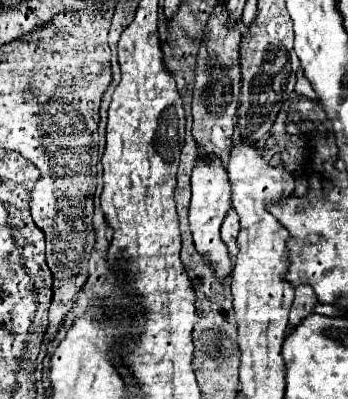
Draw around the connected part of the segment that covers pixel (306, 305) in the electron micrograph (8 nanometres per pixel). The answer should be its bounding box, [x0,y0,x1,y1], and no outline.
[287,285,317,335]

